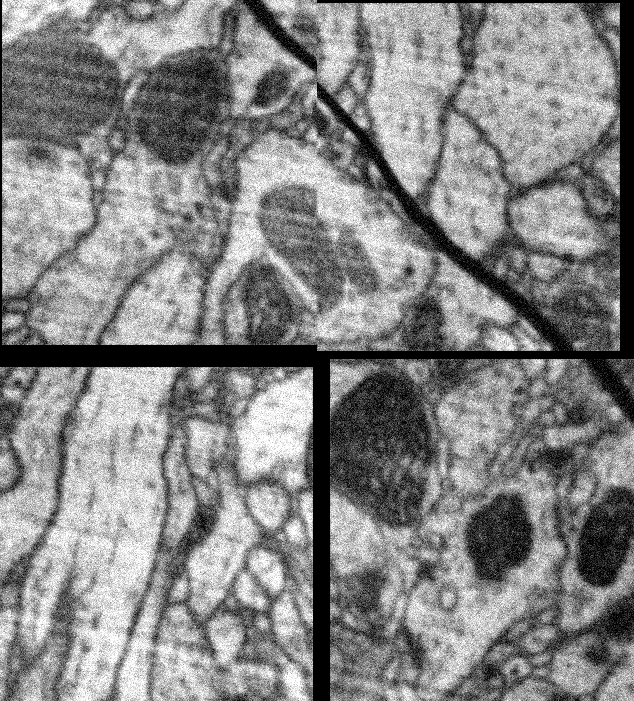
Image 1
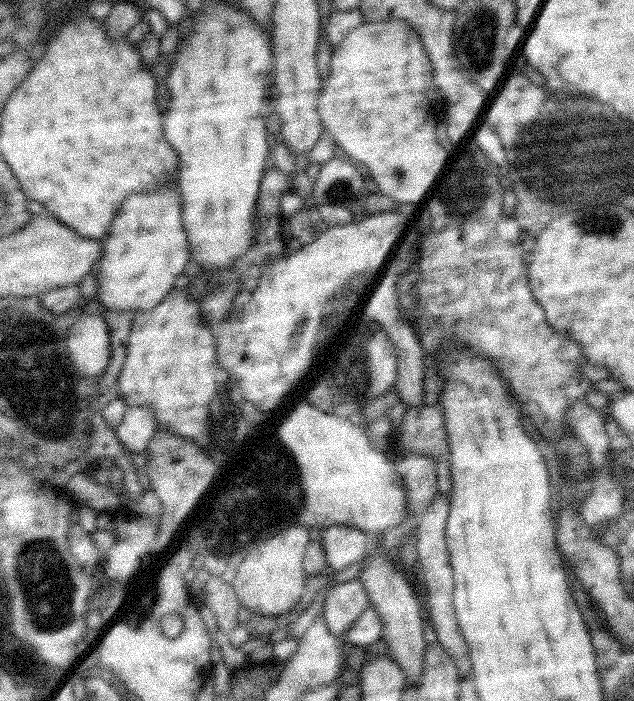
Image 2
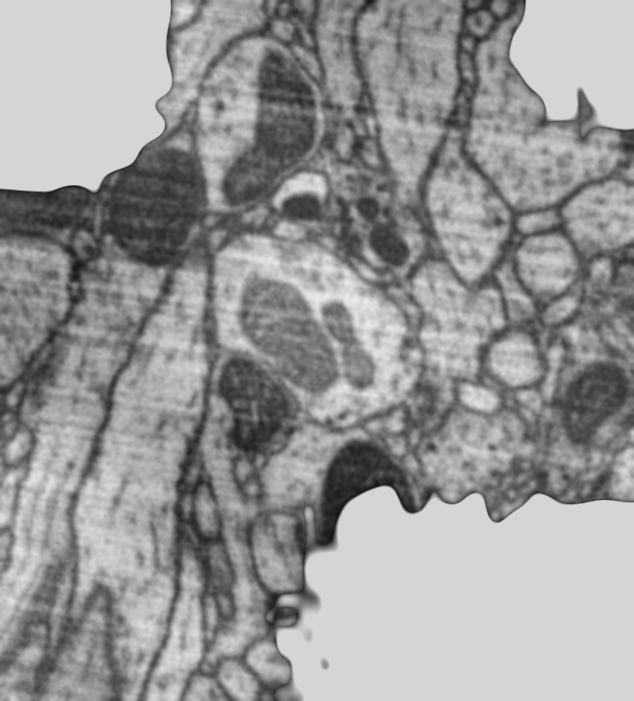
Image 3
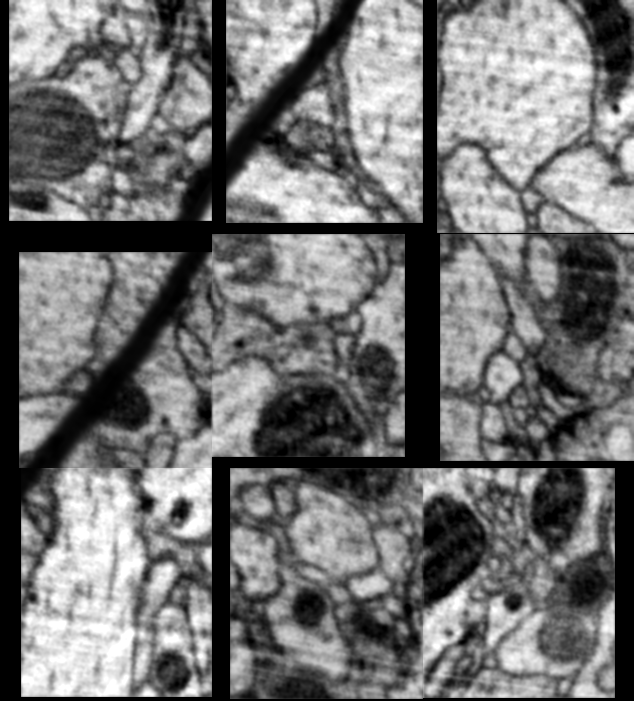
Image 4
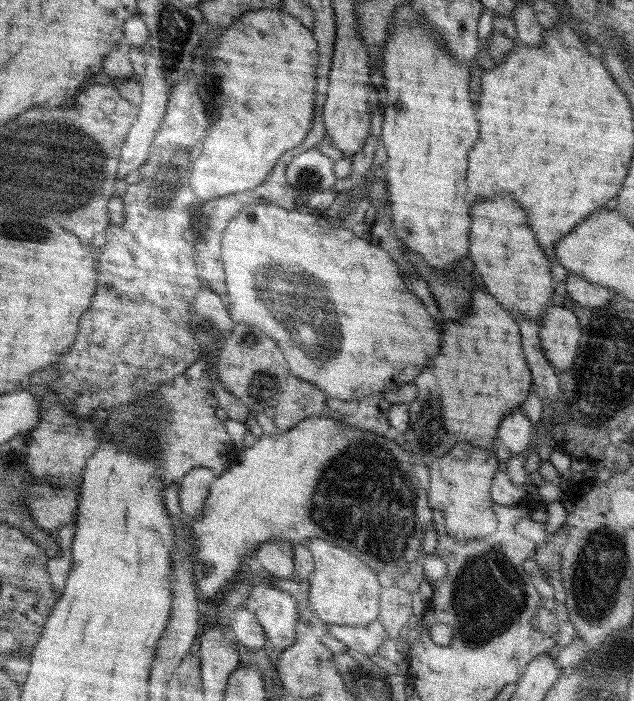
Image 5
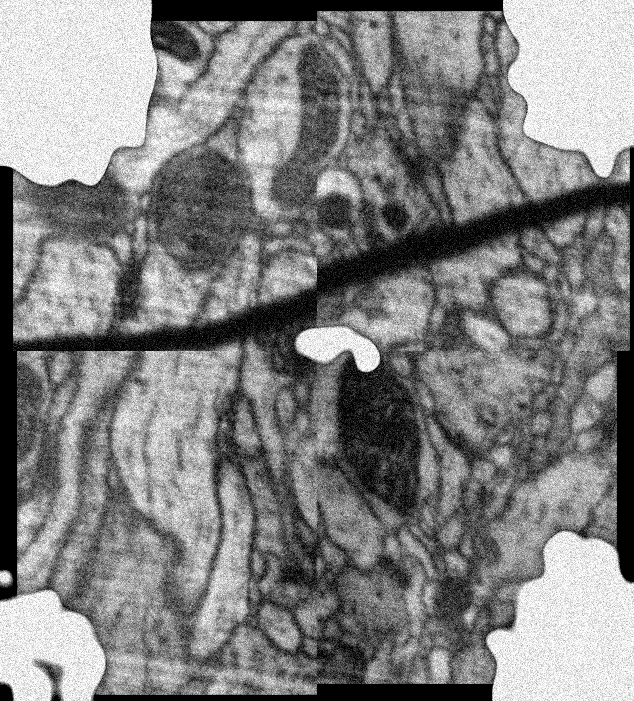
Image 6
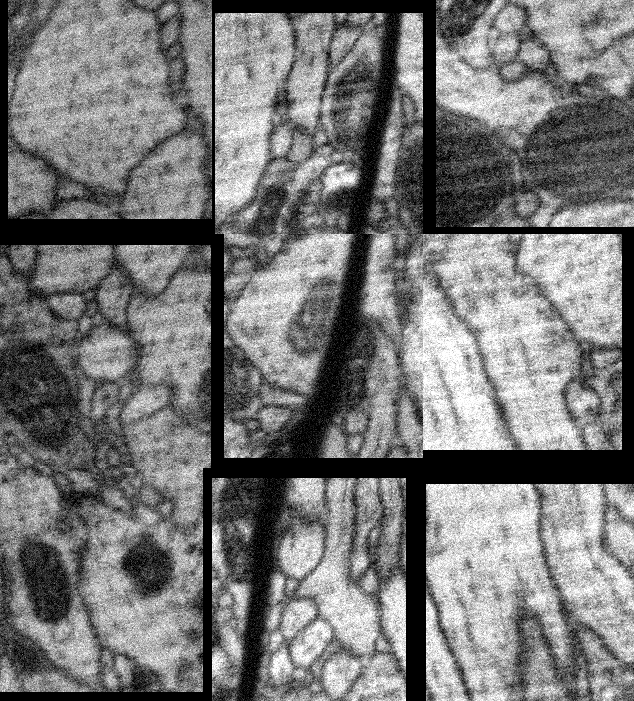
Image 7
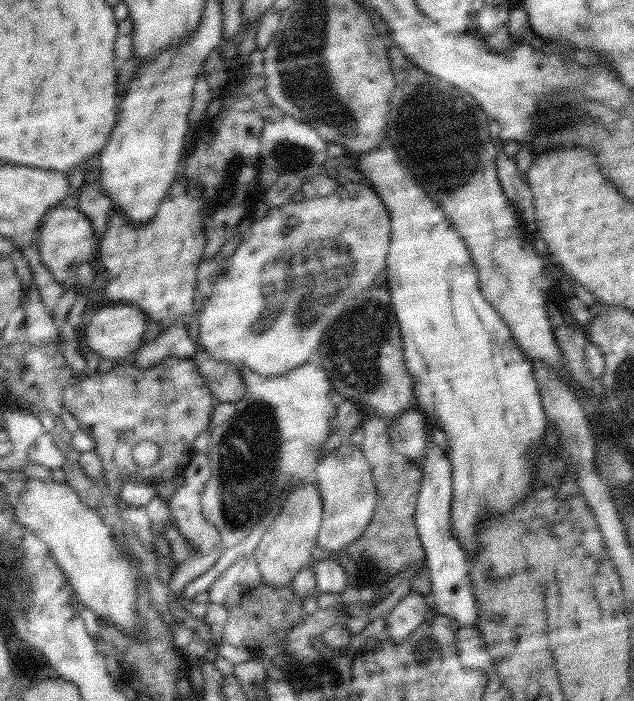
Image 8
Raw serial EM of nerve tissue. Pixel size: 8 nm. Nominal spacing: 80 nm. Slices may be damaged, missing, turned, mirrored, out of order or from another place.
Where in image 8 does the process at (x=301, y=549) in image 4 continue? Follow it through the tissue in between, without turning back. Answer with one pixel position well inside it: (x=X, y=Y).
(x=289, y=542)

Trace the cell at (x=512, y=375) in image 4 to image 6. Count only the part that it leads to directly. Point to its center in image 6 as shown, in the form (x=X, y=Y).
(x=490, y=336)

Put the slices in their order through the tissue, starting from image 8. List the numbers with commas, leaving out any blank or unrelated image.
8, 6, 3, 7, 1, 2, 5, 4

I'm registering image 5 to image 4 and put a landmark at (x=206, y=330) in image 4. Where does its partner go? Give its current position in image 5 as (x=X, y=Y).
(x=238, y=370)

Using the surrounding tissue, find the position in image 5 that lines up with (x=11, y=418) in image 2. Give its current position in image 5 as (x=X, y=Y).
(x=632, y=411)

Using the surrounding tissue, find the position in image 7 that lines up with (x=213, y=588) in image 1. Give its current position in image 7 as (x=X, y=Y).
(x=353, y=638)

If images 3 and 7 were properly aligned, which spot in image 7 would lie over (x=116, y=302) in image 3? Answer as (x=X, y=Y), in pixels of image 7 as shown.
(x=473, y=254)

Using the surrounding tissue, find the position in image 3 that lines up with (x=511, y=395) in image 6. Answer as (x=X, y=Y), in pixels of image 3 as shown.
(x=504, y=467)

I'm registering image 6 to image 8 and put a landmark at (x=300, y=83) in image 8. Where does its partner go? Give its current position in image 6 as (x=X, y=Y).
(x=317, y=125)

